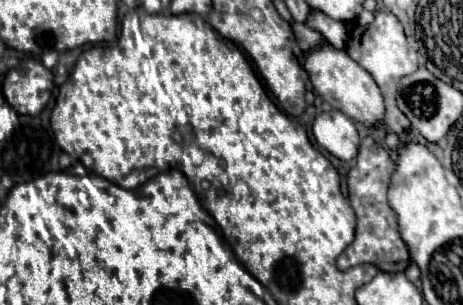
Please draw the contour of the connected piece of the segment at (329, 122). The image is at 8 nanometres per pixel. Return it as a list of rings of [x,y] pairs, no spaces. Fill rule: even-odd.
[[[339,110],[323,112],[313,120],[313,136],[321,148],[339,160],[351,160],[357,156],[359,132],[355,122]]]

